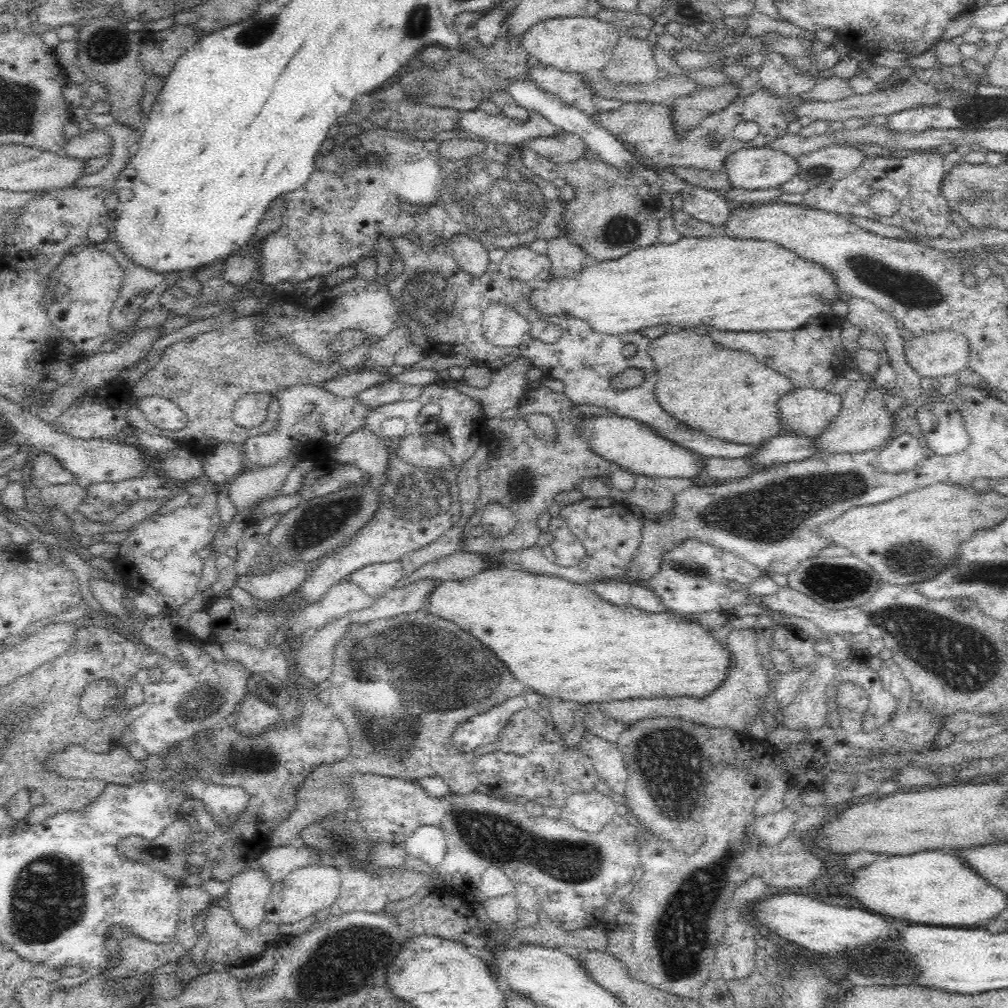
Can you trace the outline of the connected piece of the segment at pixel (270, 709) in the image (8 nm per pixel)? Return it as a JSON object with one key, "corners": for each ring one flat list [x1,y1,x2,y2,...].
{"corners":[[255,695,246,696,238,706,239,716,234,727,240,734,262,734,281,723,278,708]]}

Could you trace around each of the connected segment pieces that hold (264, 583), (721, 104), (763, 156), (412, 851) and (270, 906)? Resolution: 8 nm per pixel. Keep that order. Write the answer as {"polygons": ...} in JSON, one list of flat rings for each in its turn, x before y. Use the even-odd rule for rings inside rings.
{"polygons":[[[286,564,276,568,272,574,260,576,238,575,236,585,263,601,272,601,276,597,284,597,297,590,308,578,310,570,307,566,293,568]],[[731,82,720,86,700,86,693,94,670,101,676,129,688,131,699,126,710,114,724,110,736,101,738,93,738,87]],[[744,148,726,158,726,175,730,185,744,190,777,188,798,174,798,161,780,150]],[[432,825,416,827,404,846,407,855,419,858,431,871,442,863,446,854,445,834,441,828]],[[316,864,297,868,279,882,273,884,265,907,265,920,274,924,290,924,328,909,340,894,341,877,336,868,328,864]]]}

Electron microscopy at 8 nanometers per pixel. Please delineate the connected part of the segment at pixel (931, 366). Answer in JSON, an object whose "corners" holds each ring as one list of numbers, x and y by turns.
{"corners":[[938,330,904,343,904,354,921,378,959,374,969,363,967,338,953,330]]}

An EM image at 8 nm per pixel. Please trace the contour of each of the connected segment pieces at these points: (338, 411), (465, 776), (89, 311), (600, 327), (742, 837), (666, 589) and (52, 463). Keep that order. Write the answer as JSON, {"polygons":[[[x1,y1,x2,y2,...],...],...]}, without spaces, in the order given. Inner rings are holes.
{"polygons":[[[296,385,277,392,280,412,273,422,275,429,245,440,244,458,251,468,269,467,292,452,294,441,300,440,307,446,311,441,321,442,324,446,336,446,344,436,363,426,365,416,374,406,360,402,355,396,342,398,321,387]],[[420,609,414,613,348,626,348,632,342,636,335,649,332,674,317,684,317,691,318,700,344,723,350,737,350,752,338,762,314,767,313,772,301,782,296,791,295,809,286,820,274,825,269,832,269,844,272,846,298,846,299,832,305,826,350,809,352,803,348,799,350,793,344,787,344,778,350,778,350,774,354,772,400,777,411,781,436,775,446,781,452,793,467,795,474,792,479,785,474,768,476,760,474,754,462,754,452,744,454,729,460,723,468,722,472,716,482,714,506,699,521,695,528,688,522,686,508,672,508,668,474,636,460,630,451,620,444,620],[402,698,406,698,405,706,409,708,396,710,400,708]],[[95,244,72,246,68,254,62,257,57,268,52,271,52,278,60,280,62,290,56,293,56,299,50,305,47,318,55,330,62,334,62,338,69,339,79,354,87,356,100,353,100,347,108,340,118,342,117,336,121,331,116,331,110,326,109,312,124,282,124,270,112,255,103,252,99,245]],[[716,233,711,238,695,238,681,237,674,244,657,243,656,245,638,248,628,252,624,256,607,261,598,261,598,263,580,268,580,271,570,278,550,276,546,280,546,284,542,288,535,288,529,294,529,302,537,310,539,315,549,314,550,316,575,316,585,320,593,328,594,332,602,334,628,334,628,332,636,332,642,328,650,328,650,326,658,326,658,324,670,324,670,326,714,326,718,330,728,330,728,332,760,332,771,330,792,330,797,329,806,324,812,316,818,316,822,313,831,313,831,304,837,300,845,299,845,295,839,290,833,274,816,264,813,260,804,260,790,249,783,248,781,245,772,241,754,240,754,239,738,239,724,234]],[[737,763,714,764,707,774,707,785,703,800,701,817,705,827,704,844,694,853,686,856,685,852,674,850,674,847,659,836,654,836,649,830,640,828,639,835,647,837,642,844,640,837,636,836,639,845,640,868,643,875,634,879,633,891,623,899,622,910,618,913,615,922,604,925,608,937,607,951,612,953,624,963,626,971,636,980,641,980,654,988,665,990,676,995,679,999,691,998,698,1001,700,990,704,983,717,973,715,950,723,939,727,927,725,912,730,901,742,882,760,874,766,884,782,884,784,888,808,886,812,884,824,870,822,858,810,852,804,833,823,824,821,813,816,808,804,804,802,794,798,787,787,788,783,796,784,807,791,812,803,816,795,822,793,829,778,845,768,847,760,842,754,832,754,807,766,789,771,785,768,776,756,776,751,770]],[[686,539,671,551,661,554,658,574,650,577,645,585,658,595,668,611,694,618,701,617,705,612,723,612,730,619,742,606,758,603,755,595,749,594,747,589,763,575,767,574,735,553,722,552,700,539],[730,581,740,586,733,590,727,584]],[[38,452,38,456,32,462,30,472,31,482,36,487,63,485,72,483,76,479,75,474,68,472,57,458,46,452]]]}

